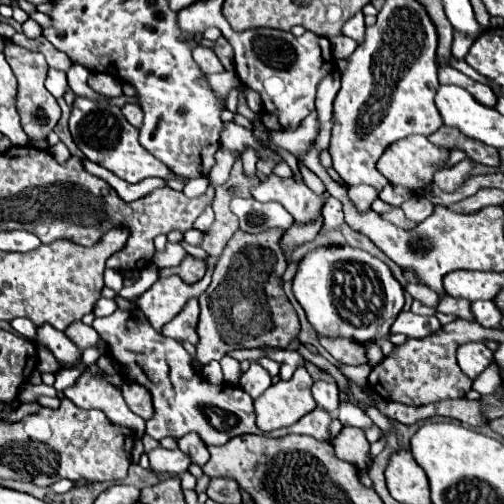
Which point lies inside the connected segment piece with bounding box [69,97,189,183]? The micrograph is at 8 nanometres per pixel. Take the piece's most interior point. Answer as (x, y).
(105, 136)

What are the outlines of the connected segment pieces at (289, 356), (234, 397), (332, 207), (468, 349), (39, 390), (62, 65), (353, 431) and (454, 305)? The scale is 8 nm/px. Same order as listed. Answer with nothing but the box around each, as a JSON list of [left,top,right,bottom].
[[261,345,303,379],[93,309,261,445],[323,197,343,231],[457,343,493,379],[19,383,57,403],[13,33,73,71],[331,427,371,471],[437,297,475,321]]

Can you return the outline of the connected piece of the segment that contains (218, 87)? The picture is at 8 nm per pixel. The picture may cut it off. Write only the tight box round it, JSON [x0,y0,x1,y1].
[207,71,240,100]

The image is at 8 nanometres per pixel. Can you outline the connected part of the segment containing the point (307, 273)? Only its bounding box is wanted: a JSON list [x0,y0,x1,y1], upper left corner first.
[293,247,403,345]

